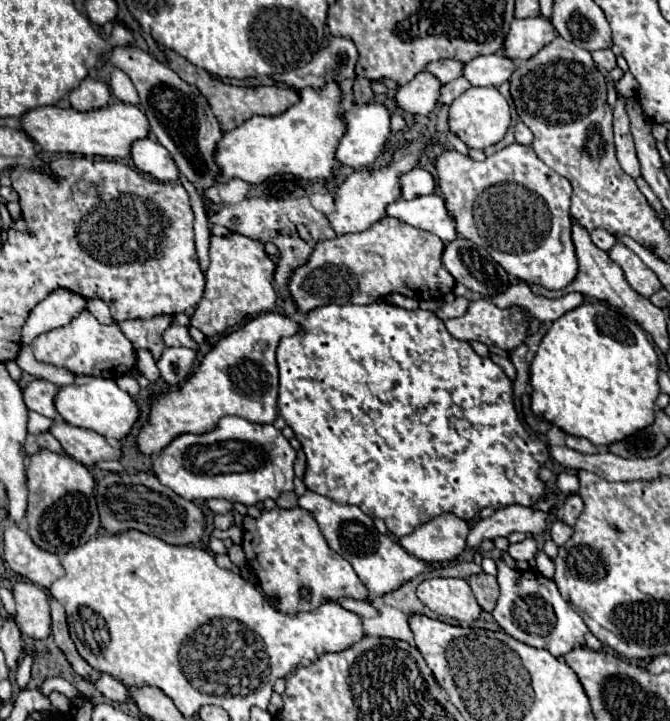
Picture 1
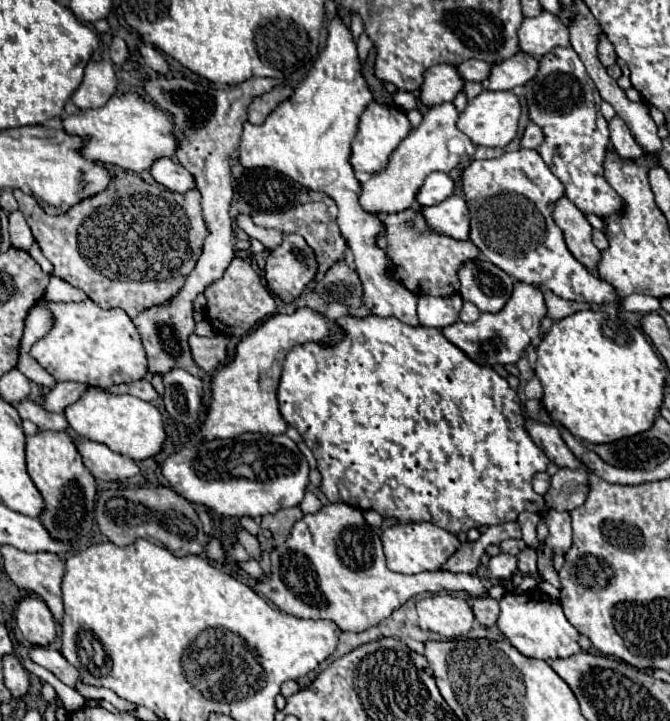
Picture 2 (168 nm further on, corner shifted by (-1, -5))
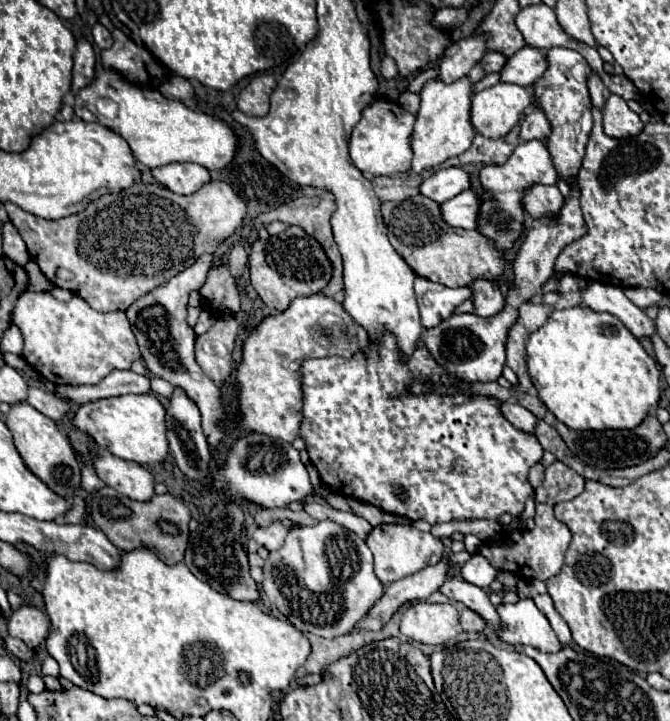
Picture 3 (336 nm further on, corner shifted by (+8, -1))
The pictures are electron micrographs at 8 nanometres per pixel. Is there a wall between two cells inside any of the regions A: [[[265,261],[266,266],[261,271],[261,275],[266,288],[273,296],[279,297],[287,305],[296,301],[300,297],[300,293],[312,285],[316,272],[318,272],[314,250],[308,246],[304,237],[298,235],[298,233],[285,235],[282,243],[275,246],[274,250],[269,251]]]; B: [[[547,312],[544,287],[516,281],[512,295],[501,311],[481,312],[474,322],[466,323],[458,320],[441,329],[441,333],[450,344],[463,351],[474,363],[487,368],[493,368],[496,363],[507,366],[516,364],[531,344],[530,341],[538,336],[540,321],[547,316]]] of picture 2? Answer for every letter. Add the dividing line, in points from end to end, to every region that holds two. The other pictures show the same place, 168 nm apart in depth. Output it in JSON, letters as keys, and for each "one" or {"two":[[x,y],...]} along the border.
{"A":"one","B":"one"}

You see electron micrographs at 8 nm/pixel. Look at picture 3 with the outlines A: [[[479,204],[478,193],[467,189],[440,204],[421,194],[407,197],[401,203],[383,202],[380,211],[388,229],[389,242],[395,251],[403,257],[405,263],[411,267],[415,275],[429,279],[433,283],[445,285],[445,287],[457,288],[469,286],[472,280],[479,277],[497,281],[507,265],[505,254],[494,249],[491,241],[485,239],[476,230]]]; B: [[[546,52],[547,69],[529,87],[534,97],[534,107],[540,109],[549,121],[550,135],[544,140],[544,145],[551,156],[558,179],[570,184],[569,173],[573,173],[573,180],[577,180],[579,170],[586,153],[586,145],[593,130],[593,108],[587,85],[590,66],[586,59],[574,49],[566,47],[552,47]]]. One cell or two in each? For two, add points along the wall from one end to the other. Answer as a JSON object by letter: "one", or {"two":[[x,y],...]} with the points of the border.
{"A":{"two":[[440,204],[440,216],[448,224],[475,230]]},"B":"one"}

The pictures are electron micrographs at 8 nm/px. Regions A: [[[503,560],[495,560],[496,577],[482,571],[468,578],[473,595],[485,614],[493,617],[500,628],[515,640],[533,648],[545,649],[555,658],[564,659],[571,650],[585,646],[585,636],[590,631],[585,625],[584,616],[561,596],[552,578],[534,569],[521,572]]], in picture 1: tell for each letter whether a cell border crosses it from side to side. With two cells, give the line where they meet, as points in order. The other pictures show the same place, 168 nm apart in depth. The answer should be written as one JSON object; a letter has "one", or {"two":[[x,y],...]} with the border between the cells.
{"A":{"two":[[496,576],[499,594],[489,614]]}}

